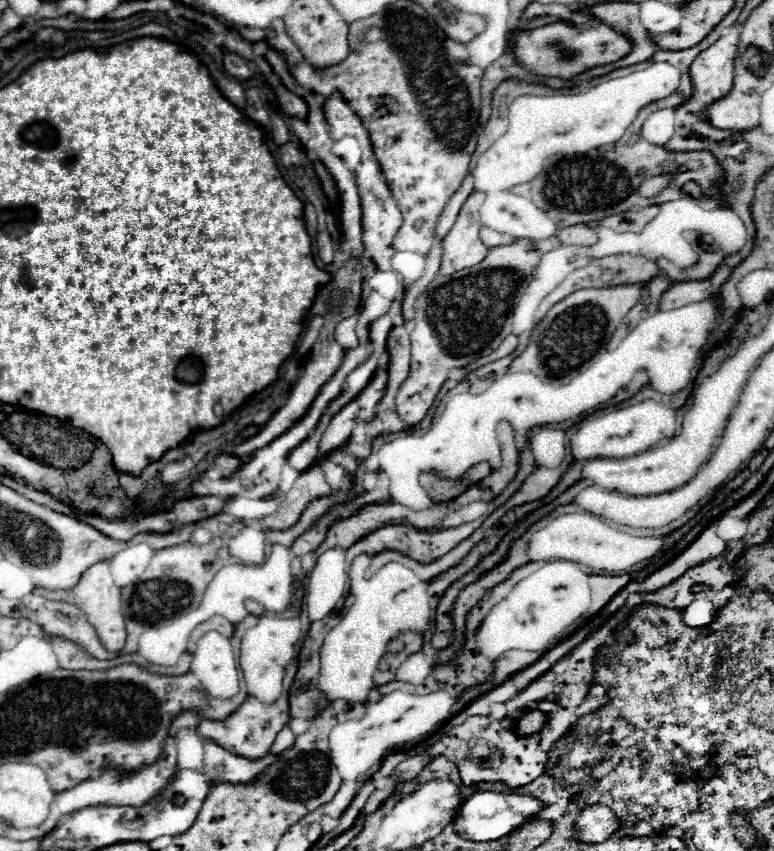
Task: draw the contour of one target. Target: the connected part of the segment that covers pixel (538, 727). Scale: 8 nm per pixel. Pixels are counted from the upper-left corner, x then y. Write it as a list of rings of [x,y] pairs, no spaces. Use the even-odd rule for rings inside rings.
[[[538,709],[527,710],[522,719],[516,723],[518,735],[530,735],[530,733],[540,733],[546,725],[546,715]]]

